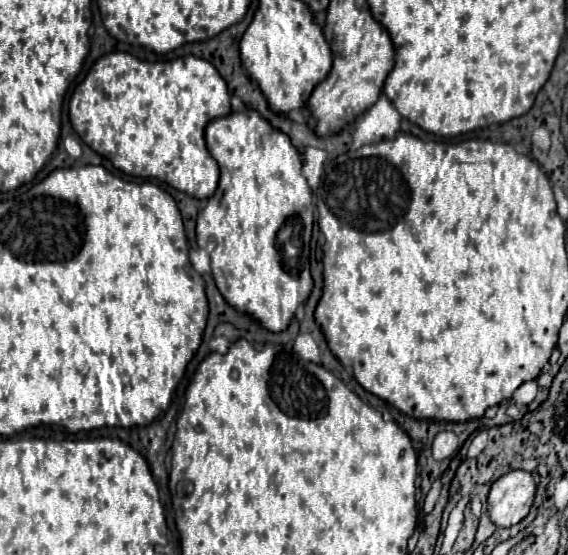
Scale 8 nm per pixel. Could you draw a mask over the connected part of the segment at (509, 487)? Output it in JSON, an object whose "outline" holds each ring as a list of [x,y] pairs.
{"outline":[[[511,470],[493,482],[487,504],[489,516],[497,528],[519,524],[535,502],[537,484],[531,472]]]}

